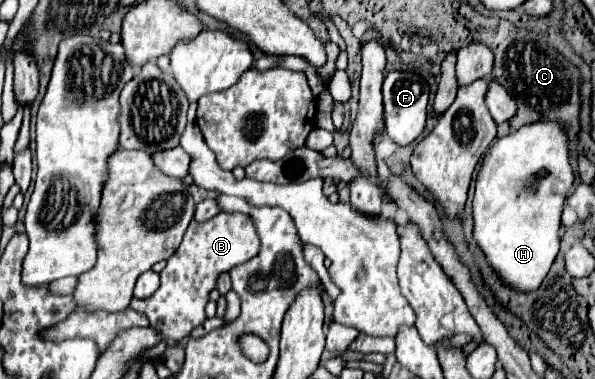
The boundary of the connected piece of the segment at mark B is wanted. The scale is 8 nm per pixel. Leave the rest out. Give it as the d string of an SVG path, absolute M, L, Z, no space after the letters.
M219 214L203 224L193 220L183 236L183 242L167 260L167 266L161 272L161 286L157 292L139 304L133 300L131 308L145 314L151 322L151 328L165 336L169 342L183 340L195 326L205 320L205 304L209 302L209 292L215 288L217 276L241 262L247 262L257 252L259 236L249 216Z

